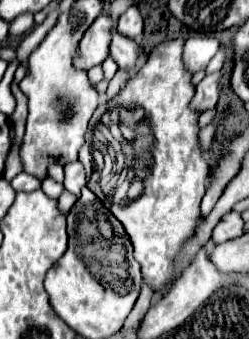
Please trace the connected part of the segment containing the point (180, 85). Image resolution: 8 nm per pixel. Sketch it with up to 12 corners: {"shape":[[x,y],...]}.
{"shape":[[183,39],[159,43],[109,108],[155,137],[143,195],[109,211],[155,293],[193,237],[209,165]]}

